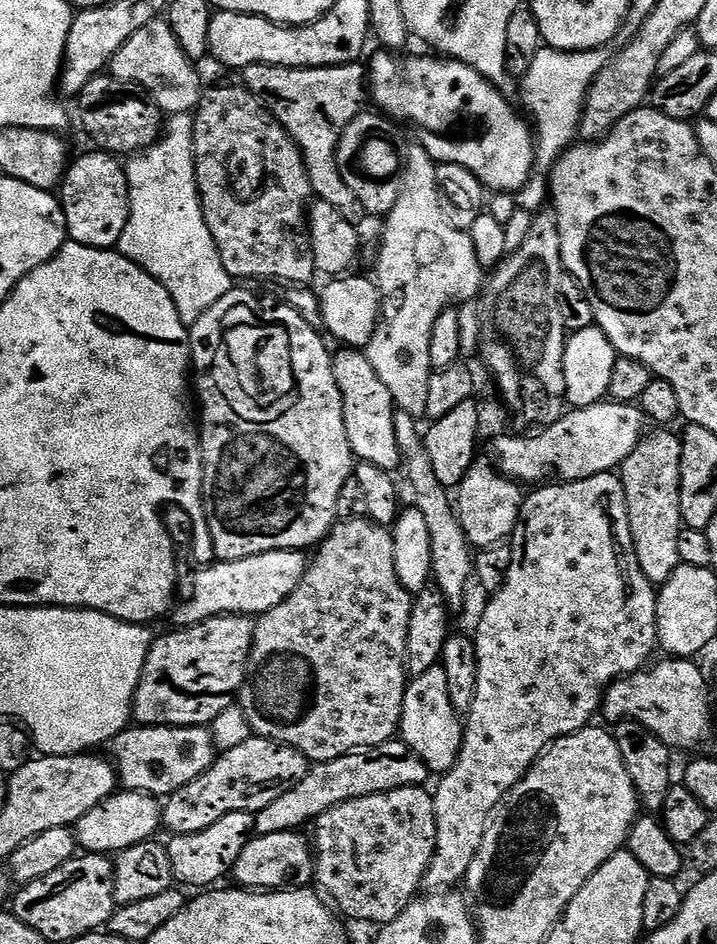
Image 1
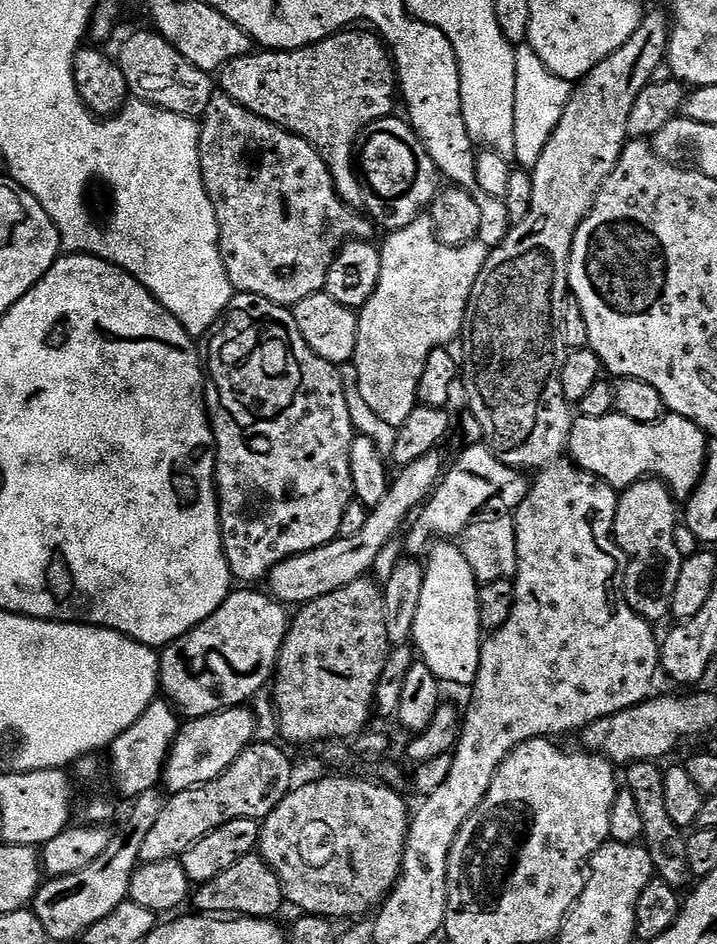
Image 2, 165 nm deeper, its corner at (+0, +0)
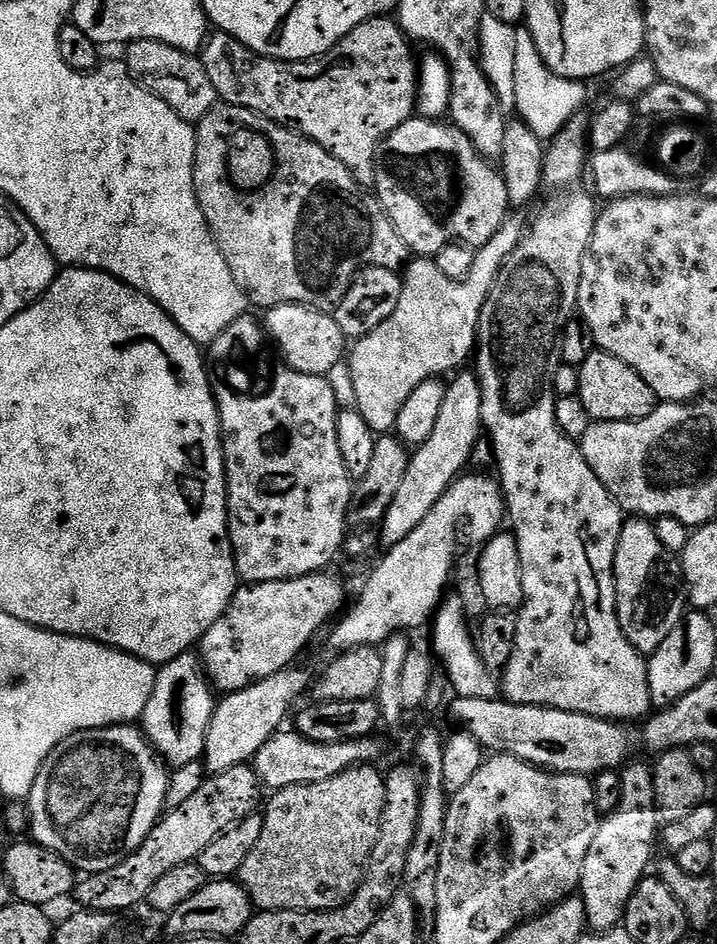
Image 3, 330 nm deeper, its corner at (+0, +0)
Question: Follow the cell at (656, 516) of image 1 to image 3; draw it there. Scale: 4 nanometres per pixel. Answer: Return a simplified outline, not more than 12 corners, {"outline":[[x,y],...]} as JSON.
{"outline":[[648,518],[614,554],[616,613],[642,654],[686,611],[684,569]]}

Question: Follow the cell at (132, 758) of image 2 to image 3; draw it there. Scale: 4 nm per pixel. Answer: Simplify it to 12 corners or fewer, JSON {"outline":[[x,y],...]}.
{"outline":[[199,655],[159,665],[142,731],[172,768],[203,757],[218,703]]}

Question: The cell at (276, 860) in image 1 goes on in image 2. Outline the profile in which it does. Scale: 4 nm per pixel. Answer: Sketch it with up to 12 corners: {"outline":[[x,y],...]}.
{"outline":[[243,856],[194,892],[200,914],[272,918],[284,885]]}

